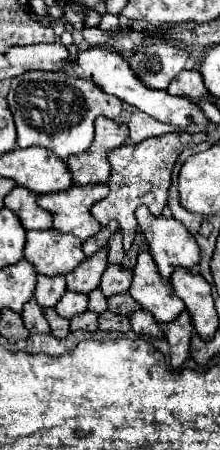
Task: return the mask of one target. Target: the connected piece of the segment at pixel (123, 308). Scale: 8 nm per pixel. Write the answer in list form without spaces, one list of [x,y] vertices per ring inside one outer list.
[[[128,293],[114,295],[112,299],[108,299],[108,311],[110,311],[110,313],[130,317],[130,315],[132,315],[134,311],[138,311],[138,309],[140,309],[140,305],[138,305]]]

